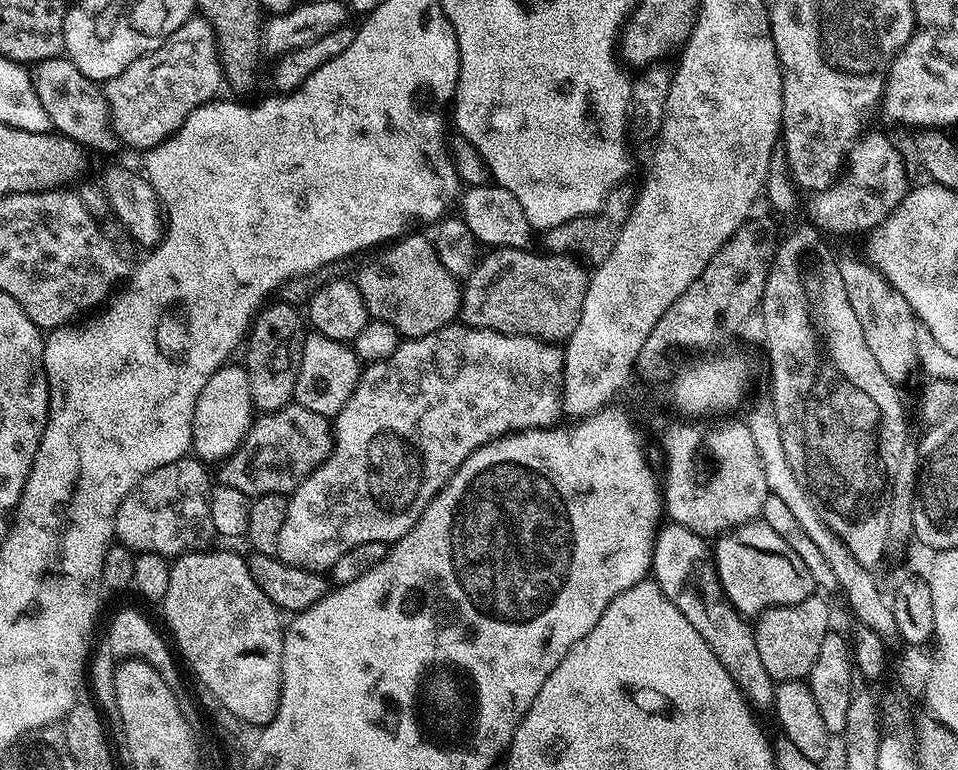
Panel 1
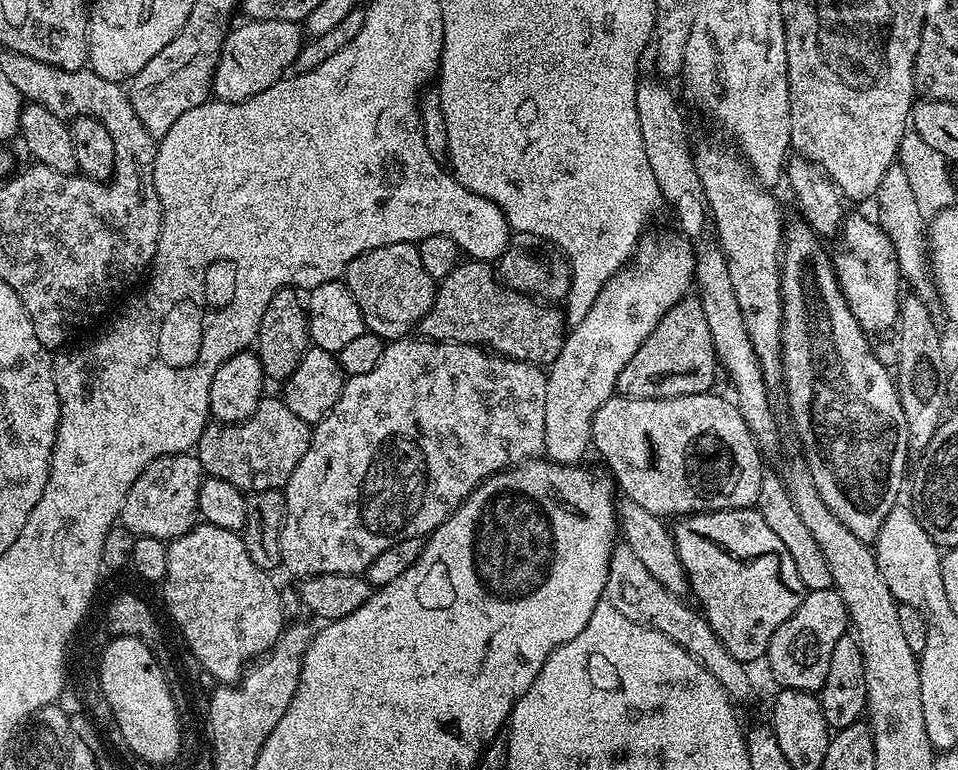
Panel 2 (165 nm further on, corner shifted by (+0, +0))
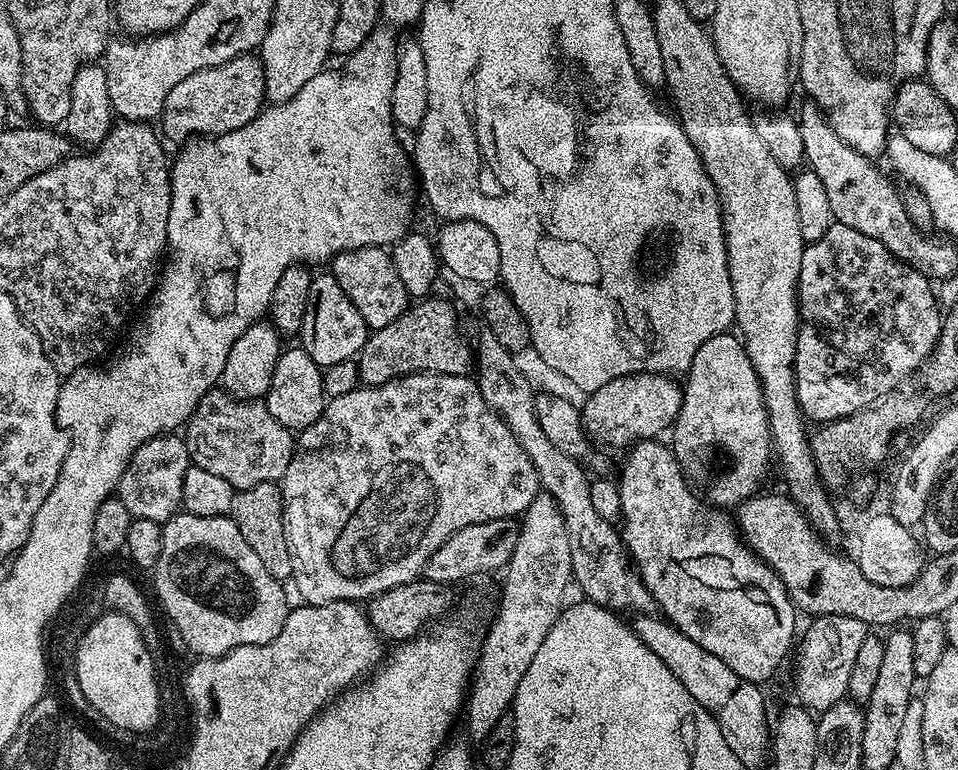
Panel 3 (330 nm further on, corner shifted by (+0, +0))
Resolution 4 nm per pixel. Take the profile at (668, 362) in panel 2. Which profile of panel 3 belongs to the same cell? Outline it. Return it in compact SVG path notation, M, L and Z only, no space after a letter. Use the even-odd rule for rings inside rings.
M636 370L630 376L619 376L601 383L598 390L587 393L585 400L588 401L582 404L582 420L587 435L593 441L601 440L604 444L613 444L621 449L641 440L663 437L663 432L665 435L676 423L684 402L683 387L672 380L675 379L668 374Z

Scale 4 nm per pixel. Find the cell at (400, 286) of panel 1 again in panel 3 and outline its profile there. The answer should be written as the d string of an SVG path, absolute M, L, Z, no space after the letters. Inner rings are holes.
M353 247L345 252L335 253L331 257L331 264L330 275L336 279L338 286L342 286L342 290L346 290L346 298L350 298L354 306L358 306L358 314L362 314L369 330L390 326L390 322L408 311L410 297L406 286L402 286L402 278L398 278L398 270L394 270L392 254L387 247Z

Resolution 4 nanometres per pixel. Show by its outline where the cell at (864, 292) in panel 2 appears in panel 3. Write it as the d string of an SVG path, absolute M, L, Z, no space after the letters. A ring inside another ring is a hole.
M832 223L822 238L811 241L802 254L798 285L800 329L796 339L796 393L800 411L817 425L853 416L891 388L904 383L921 364L940 337L942 308L936 305L928 277L898 259L882 242Z

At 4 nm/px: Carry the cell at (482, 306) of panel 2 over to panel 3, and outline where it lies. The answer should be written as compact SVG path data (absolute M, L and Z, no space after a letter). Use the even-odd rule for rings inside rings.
M424 298L413 303L390 326L375 329L358 357L360 384L373 388L415 372L437 372L466 376L474 368L474 352L460 337L460 320L448 300Z

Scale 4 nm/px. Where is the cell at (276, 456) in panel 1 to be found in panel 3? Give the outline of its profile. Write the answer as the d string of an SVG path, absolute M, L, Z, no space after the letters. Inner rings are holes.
M219 387L210 389L202 402L198 402L182 435L188 446L189 461L197 468L210 470L210 474L226 478L226 482L230 482L230 486L237 490L258 486L258 482L275 484L283 481L294 455L293 429L282 426L282 422L278 422L278 418L270 414L267 403L260 400L239 400Z

